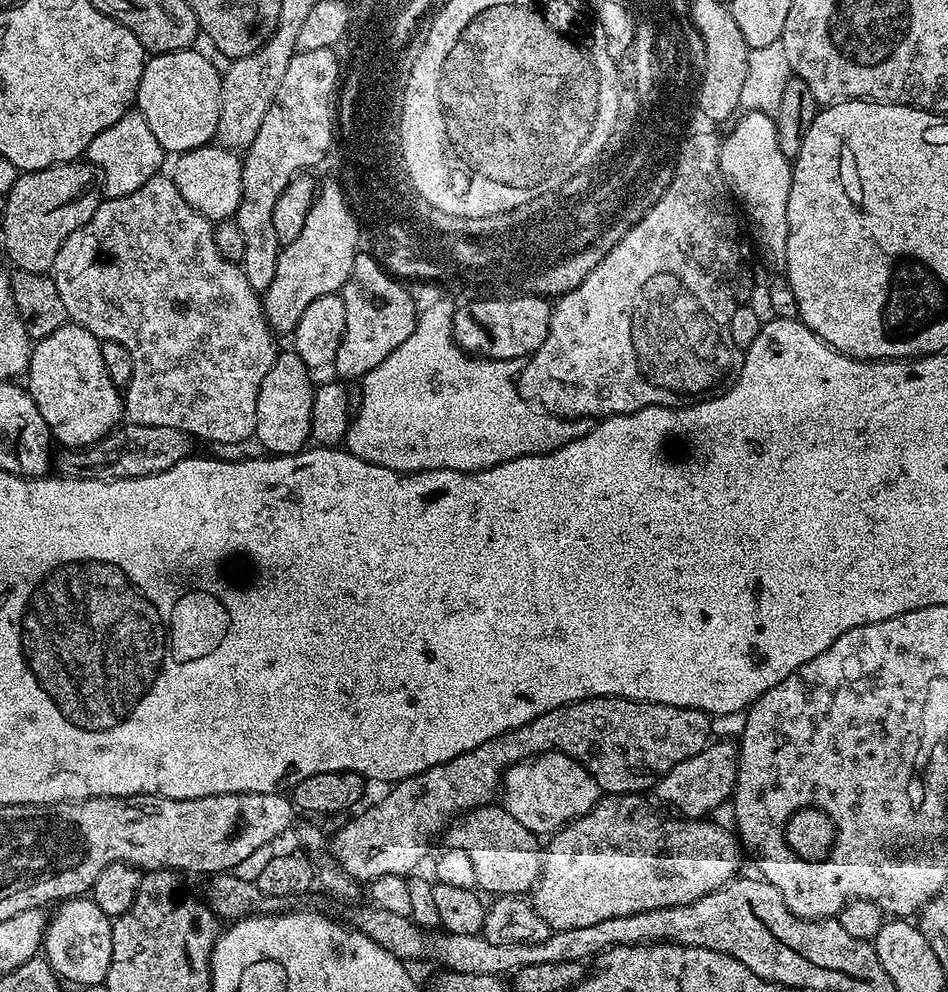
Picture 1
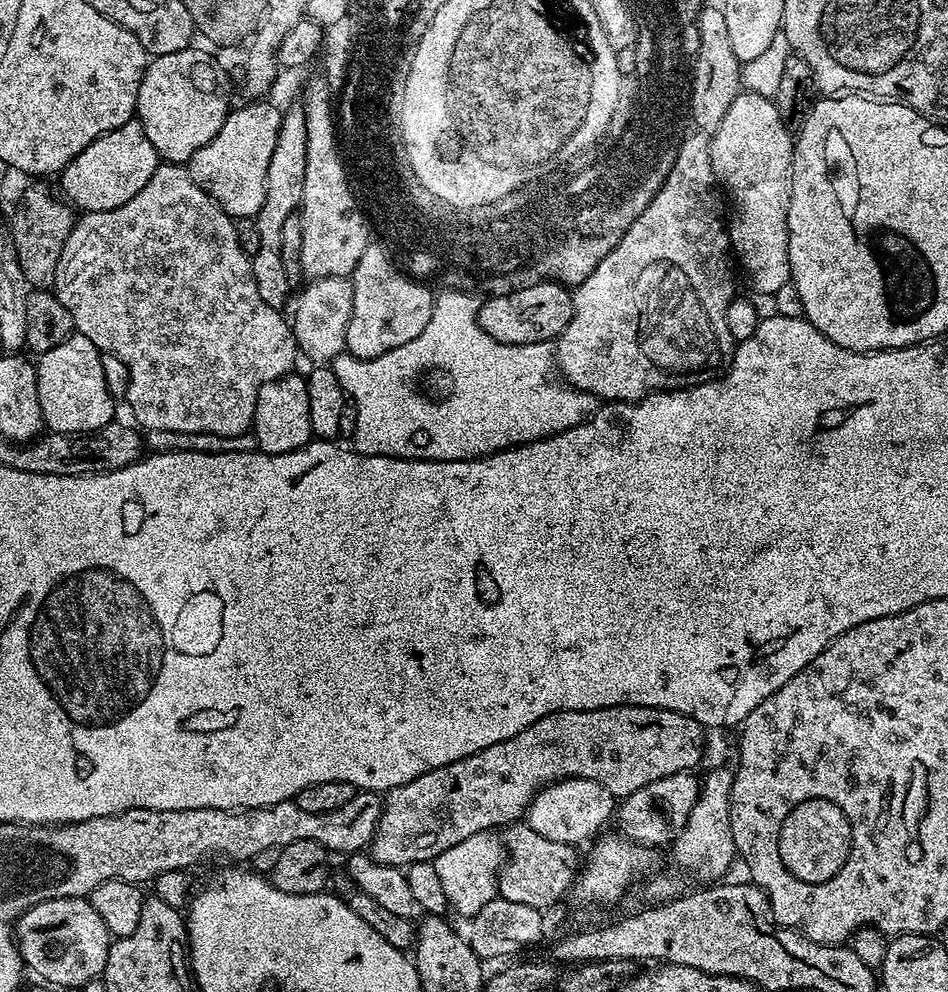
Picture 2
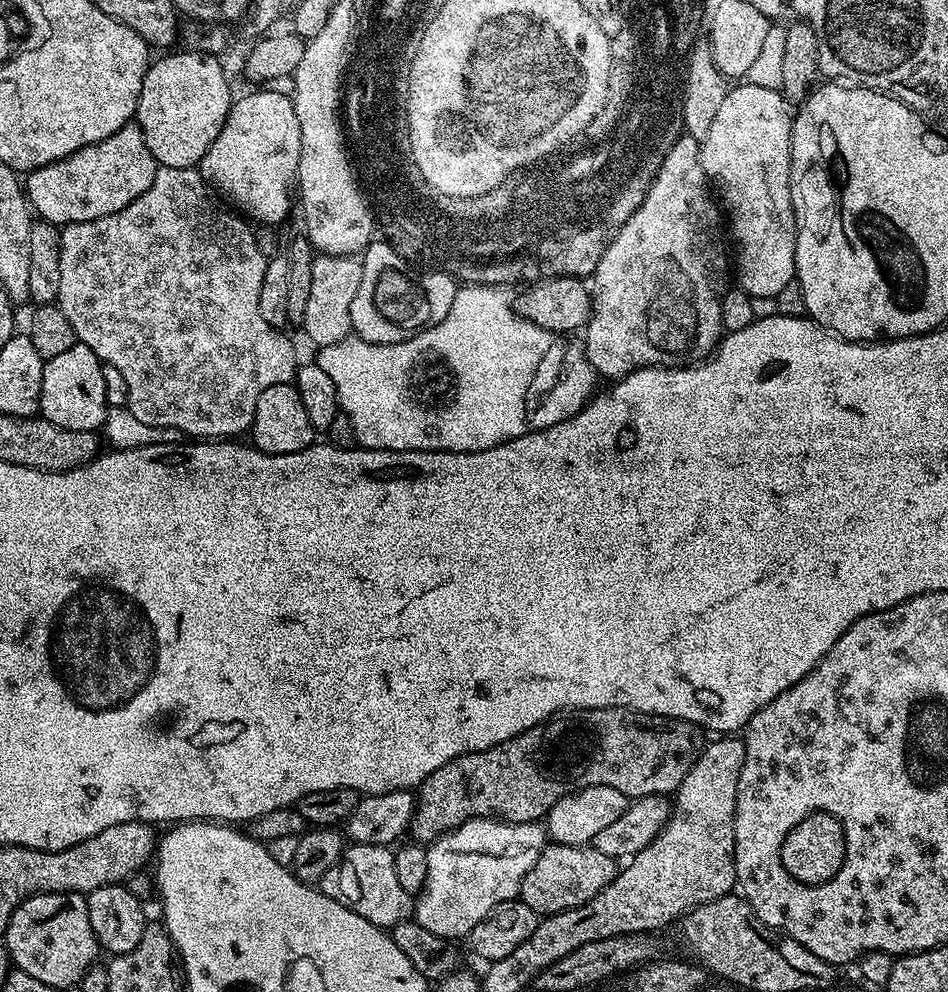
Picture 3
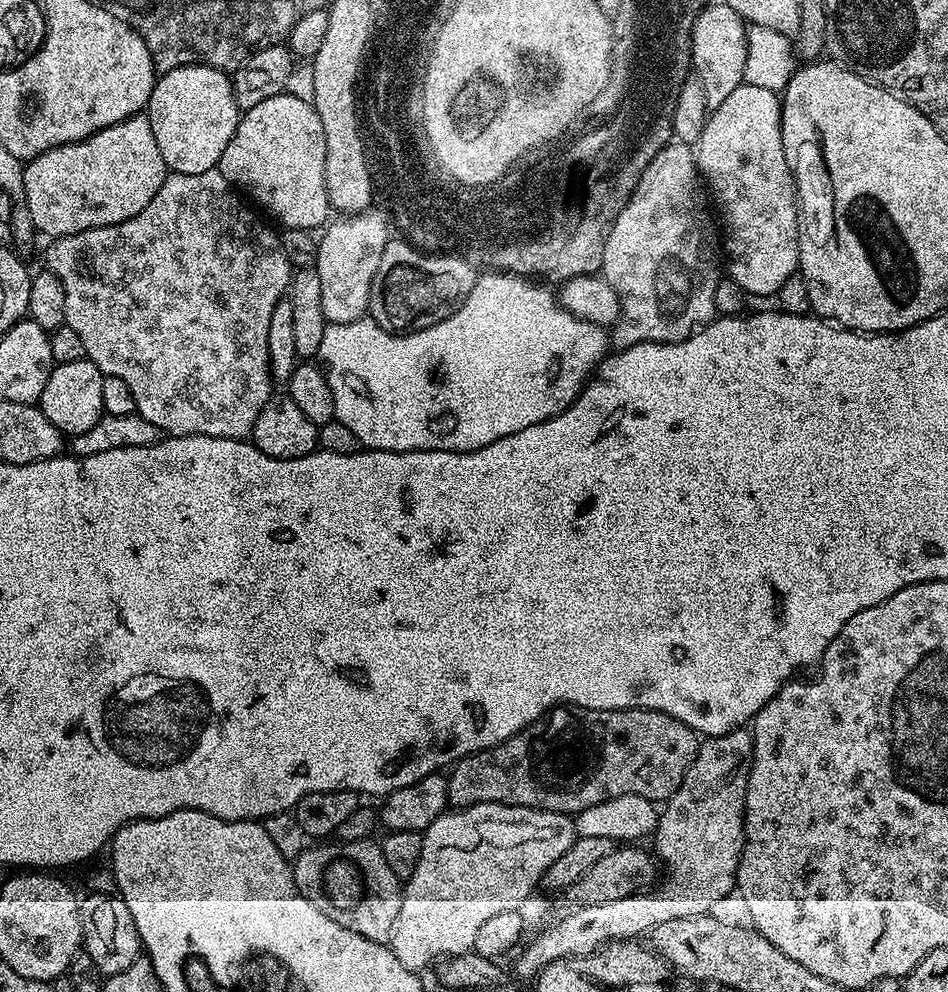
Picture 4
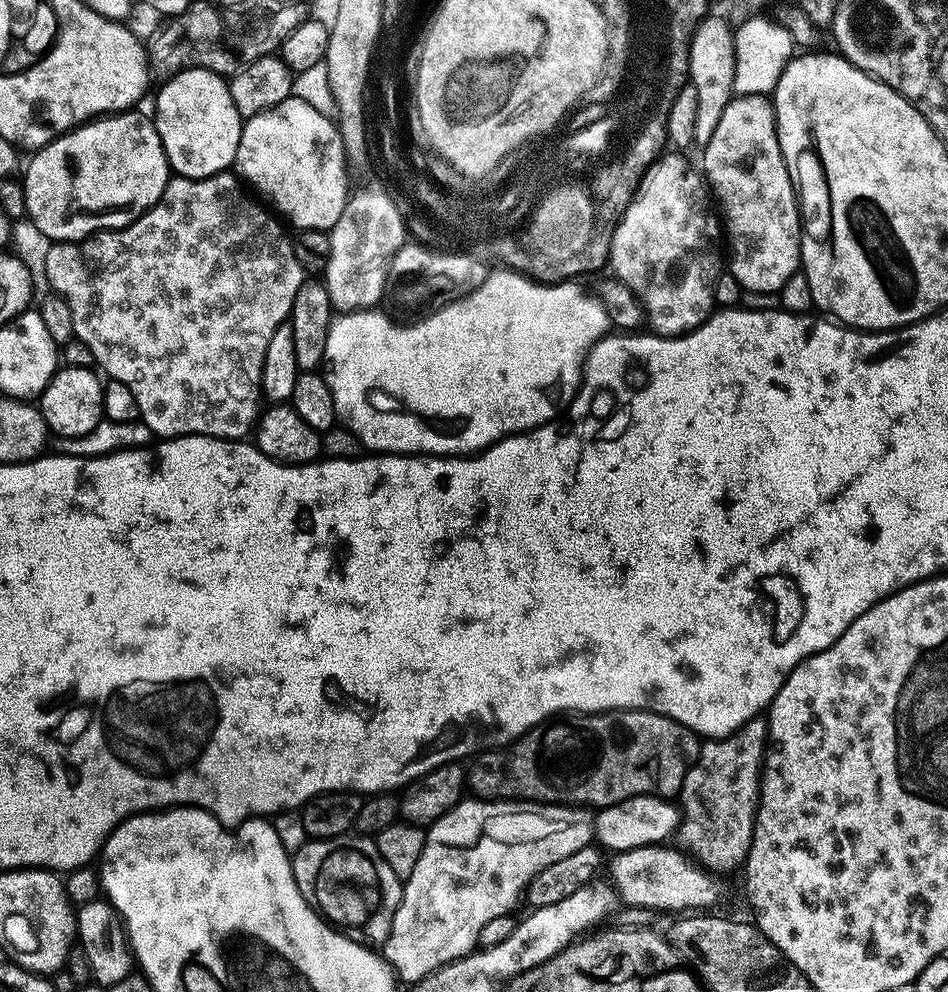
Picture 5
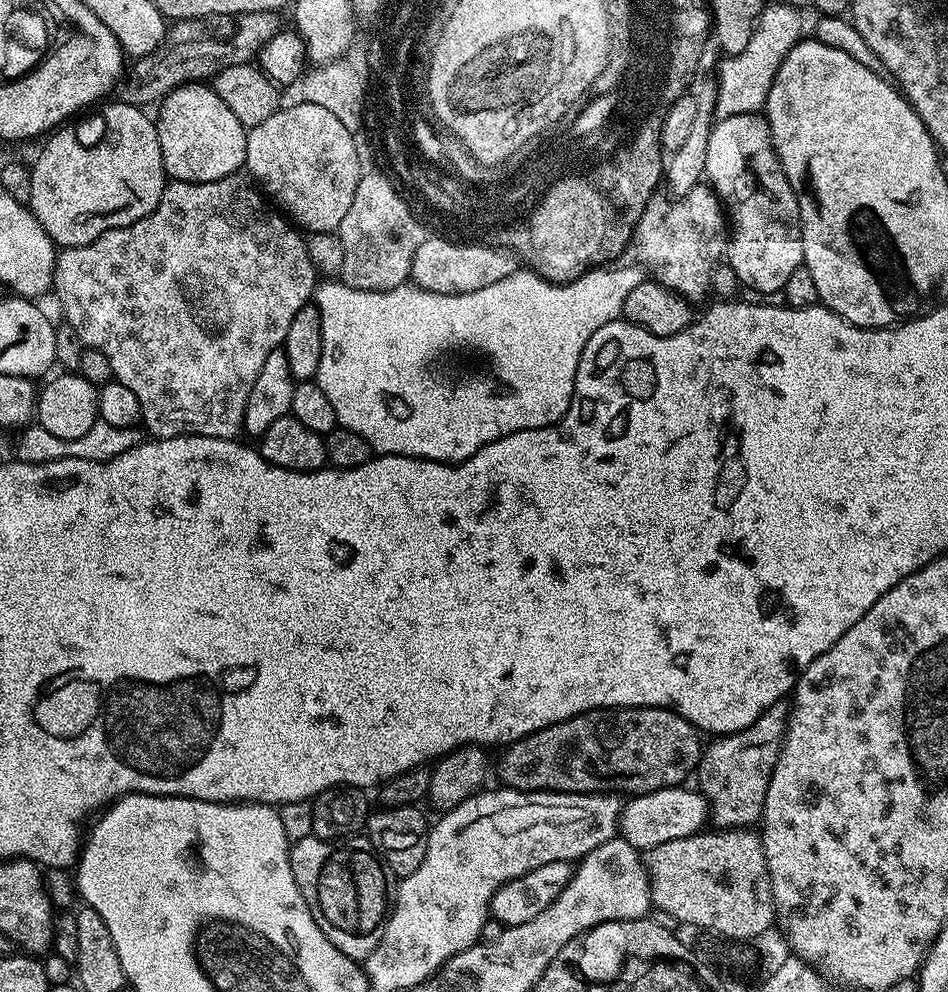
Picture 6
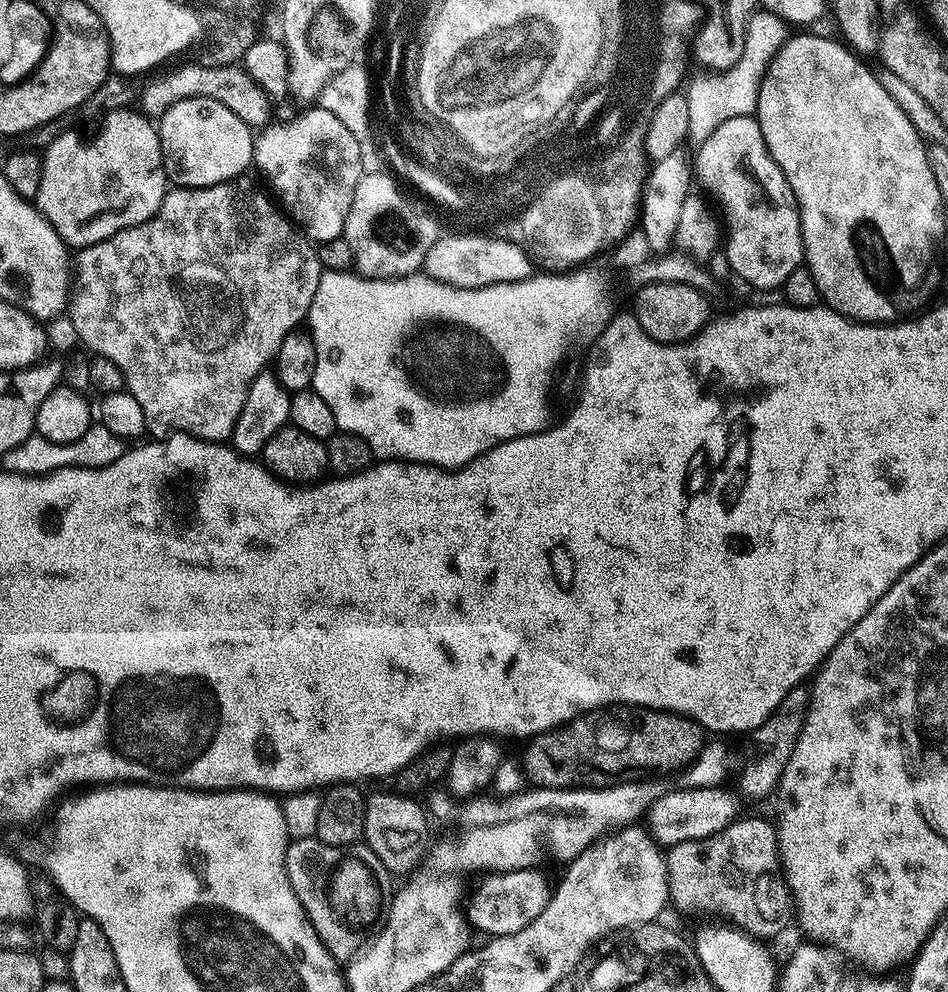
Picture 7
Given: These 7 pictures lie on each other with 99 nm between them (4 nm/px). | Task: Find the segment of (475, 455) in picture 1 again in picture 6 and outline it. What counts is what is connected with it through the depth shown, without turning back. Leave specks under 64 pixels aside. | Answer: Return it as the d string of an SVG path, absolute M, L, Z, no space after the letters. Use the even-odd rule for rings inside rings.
M633 262L629 268L612 267L597 267L594 274L580 276L569 284L552 284L531 270L517 270L510 278L494 282L494 286L482 286L482 290L463 292L457 296L427 292L411 282L394 290L381 292L358 290L343 282L321 283L314 293L314 303L322 318L322 362L318 362L315 381L322 386L326 398L330 398L333 404L337 425L360 434L373 453L385 456L416 456L420 460L441 462L468 460L478 454L478 450L498 438L508 436L512 432L555 426L568 413L578 374L578 362L586 350L586 342L594 338L594 330L602 330L604 324L621 315L622 302L630 298L630 290L634 290L634 286L646 279L645 269L639 263Z

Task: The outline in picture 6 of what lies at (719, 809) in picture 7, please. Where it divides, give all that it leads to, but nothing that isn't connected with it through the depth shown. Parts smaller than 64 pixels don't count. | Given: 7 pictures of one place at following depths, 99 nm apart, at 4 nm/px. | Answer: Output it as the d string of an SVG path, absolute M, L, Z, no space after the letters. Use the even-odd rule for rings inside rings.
M688 786L636 794L629 800L632 801L629 804L627 801L620 813L618 832L626 842L641 850L653 848L662 842L674 842L674 838L692 836L705 827L710 816L707 800L699 791L691 792Z

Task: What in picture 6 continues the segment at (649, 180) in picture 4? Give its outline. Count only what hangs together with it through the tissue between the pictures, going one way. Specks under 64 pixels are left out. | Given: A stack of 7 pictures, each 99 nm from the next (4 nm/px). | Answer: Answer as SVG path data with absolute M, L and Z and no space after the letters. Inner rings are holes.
M701 182L690 190L690 194L673 199L673 204L653 202L642 214L640 223L634 233L635 247L640 247L639 263L654 277L656 283L664 285L672 292L689 302L709 298L712 291L711 274L716 265L725 259L726 249L730 239L730 228L726 223L726 213L719 196L712 191L707 183Z

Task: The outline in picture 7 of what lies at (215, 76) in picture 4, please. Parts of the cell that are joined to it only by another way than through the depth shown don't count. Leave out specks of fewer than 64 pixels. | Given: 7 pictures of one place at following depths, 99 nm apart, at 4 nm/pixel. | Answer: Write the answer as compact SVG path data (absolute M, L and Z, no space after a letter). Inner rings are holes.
M182 98L158 117L164 174L177 188L205 188L243 177L253 163L254 132L214 98Z

